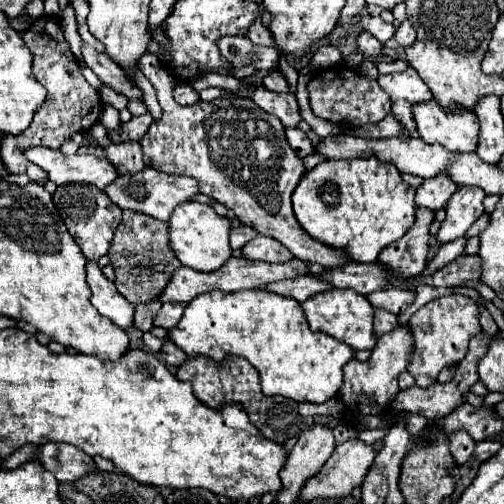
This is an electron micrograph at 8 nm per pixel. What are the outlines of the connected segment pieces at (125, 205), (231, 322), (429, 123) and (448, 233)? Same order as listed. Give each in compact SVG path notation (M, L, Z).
M144 167L140 173L134 173L134 175L120 175L106 187L106 195L110 197L110 201L116 207L120 207L122 211L130 209L130 211L144 213L144 215L150 215L160 221L170 219L170 211L174 211L174 207L178 207L178 203L190 201L192 195L196 195L196 193L198 193L198 183L194 183L194 179L166 175L162 171L154 171L154 167Z
M210 291L206 295L200 295L190 305L186 305L182 321L178 321L178 325L168 331L168 339L178 343L178 347L188 357L202 355L214 359L216 363L222 363L228 355L242 357L256 367L260 375L262 393L266 397L282 395L294 401L308 401L308 403L324 403L332 399L338 393L338 387L342 385L342 367L348 363L350 357L354 357L354 351L346 347L342 341L310 331L298 301L280 295L270 295L266 291L238 291L234 295L226 295L222 291Z
M434 99L414 107L418 133L426 143L440 143L448 151L474 151L478 145L478 117L470 111L444 113Z
M458 187L454 197L446 203L446 219L440 223L436 239L440 245L450 243L466 233L466 229L484 213L482 199L486 193L480 187Z

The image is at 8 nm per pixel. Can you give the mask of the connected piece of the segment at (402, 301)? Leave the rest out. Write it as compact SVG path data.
M386 287L382 291L370 293L368 301L374 309L384 309L384 311L392 311L394 315L400 315L414 303L414 297L416 297L414 291L400 287Z

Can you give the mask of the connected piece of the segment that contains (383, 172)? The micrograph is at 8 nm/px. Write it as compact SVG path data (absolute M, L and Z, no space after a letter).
M354 159L354 161L324 161L320 165L316 165L314 169L310 169L302 181L298 183L298 187L294 189L294 195L292 195L292 203L294 203L294 213L296 213L296 219L300 223L300 227L316 241L328 245L328 247L334 247L334 249L342 249L346 253L346 257L350 261L358 261L358 263L374 263L380 255L380 251L384 247L388 247L390 243L398 241L414 223L414 189L410 189L402 179L400 179L400 171L396 167L390 167L388 163L378 163L378 159Z

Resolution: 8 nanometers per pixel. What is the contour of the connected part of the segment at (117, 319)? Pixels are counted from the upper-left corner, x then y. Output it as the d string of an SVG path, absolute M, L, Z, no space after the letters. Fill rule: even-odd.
M88 263L86 265L86 281L92 289L92 305L98 309L98 313L102 313L104 317L112 319L118 327L128 329L134 321L134 305L126 299L122 299L122 295L118 295L118 289L114 287L112 281L108 281L98 263Z

